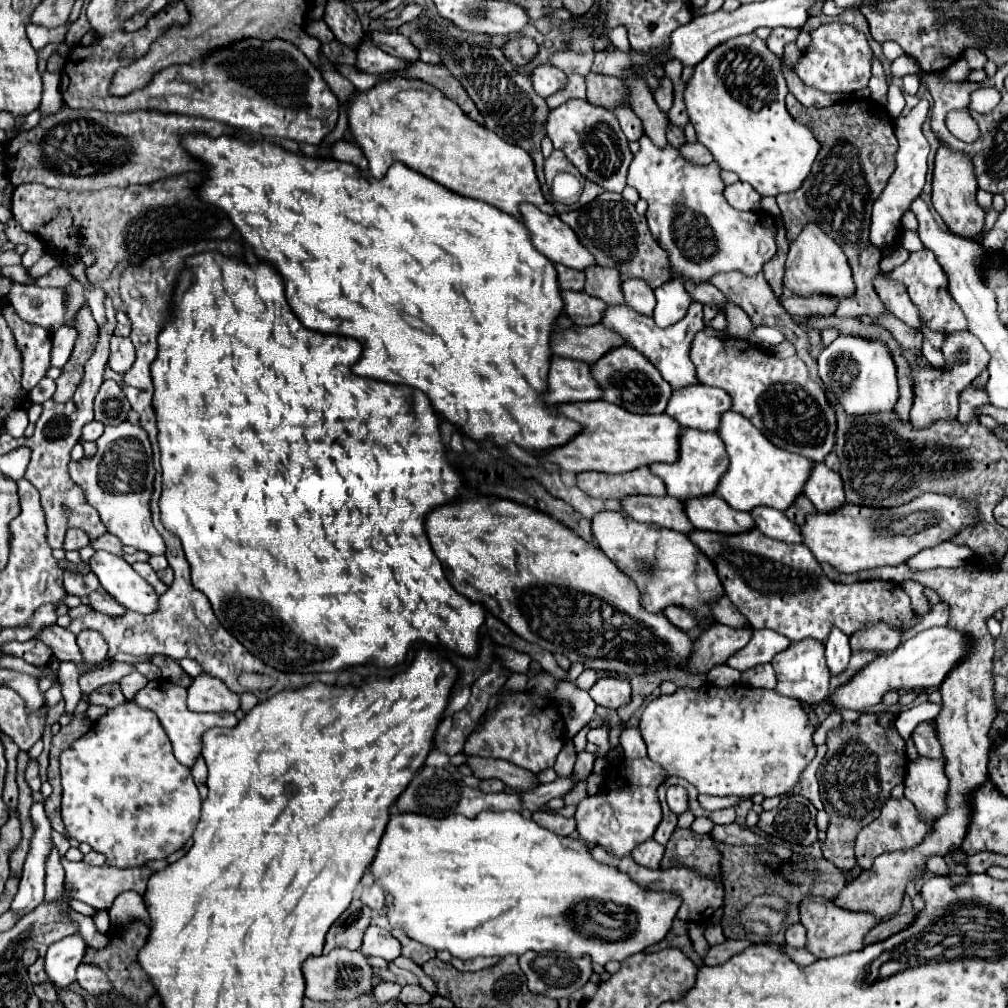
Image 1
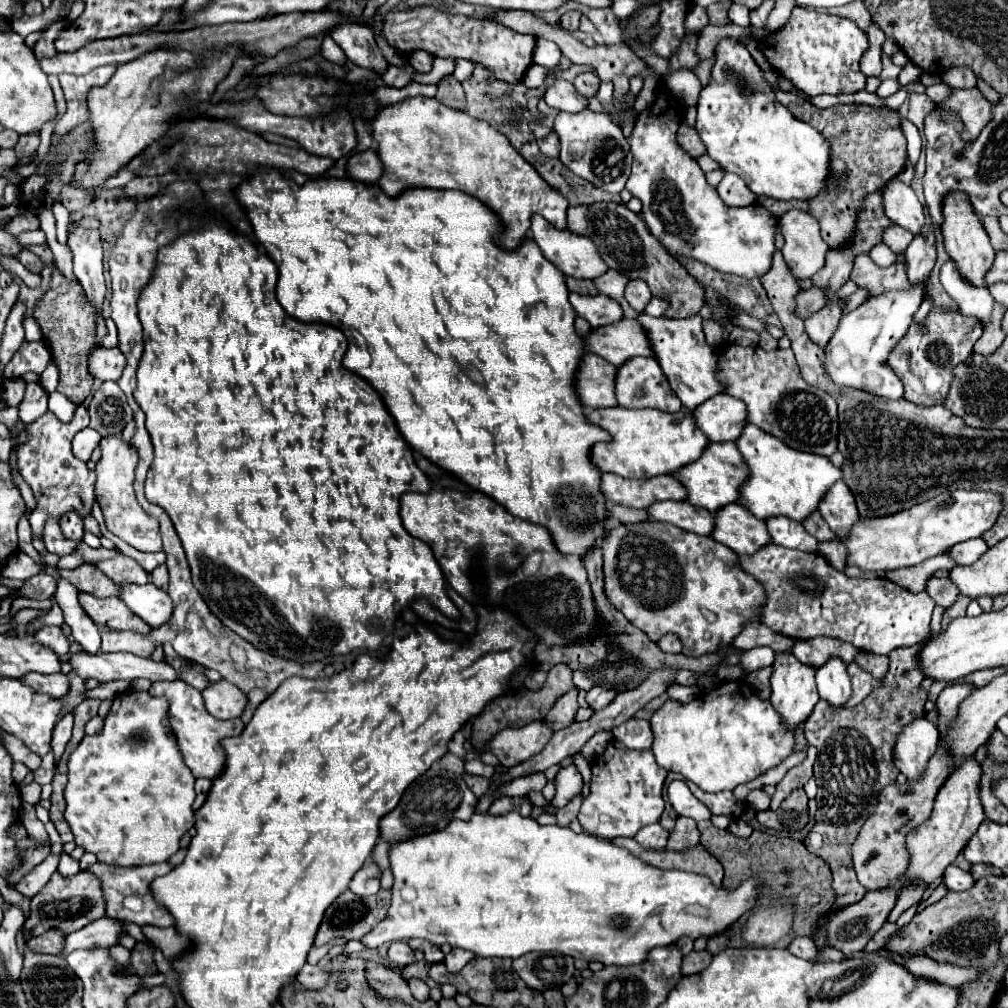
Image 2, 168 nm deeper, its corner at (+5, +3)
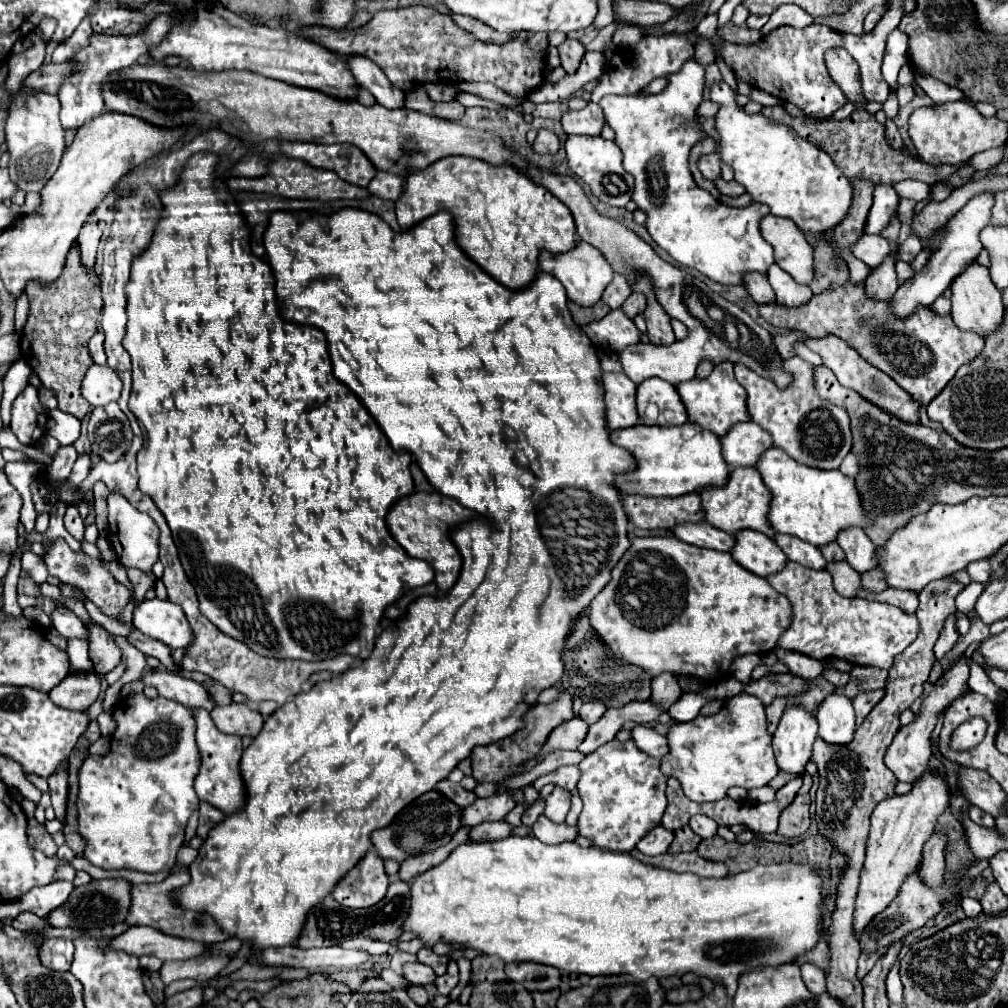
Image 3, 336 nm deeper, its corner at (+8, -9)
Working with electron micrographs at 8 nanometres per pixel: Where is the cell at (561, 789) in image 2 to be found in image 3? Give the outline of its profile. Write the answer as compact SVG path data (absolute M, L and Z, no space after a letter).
M556 786L552 790L552 794L546 798L546 810L544 814L552 820L552 822L564 822L568 808L570 808L570 792L566 788Z

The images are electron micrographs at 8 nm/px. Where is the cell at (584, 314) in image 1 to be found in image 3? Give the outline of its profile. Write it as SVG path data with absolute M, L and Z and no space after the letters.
M610 310L604 318L582 326L582 330L598 350L616 352L640 342L640 332L636 324L622 310Z

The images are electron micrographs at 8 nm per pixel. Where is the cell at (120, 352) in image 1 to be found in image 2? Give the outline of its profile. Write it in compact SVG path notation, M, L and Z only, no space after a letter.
M97 348L93 350L93 356L89 356L89 374L101 382L117 382L121 378L125 362L125 356L117 352L117 348Z

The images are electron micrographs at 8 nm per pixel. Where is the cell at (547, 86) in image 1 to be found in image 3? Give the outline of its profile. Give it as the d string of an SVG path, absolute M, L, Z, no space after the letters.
M588 102L582 110L568 110L562 114L560 120L566 134L586 134L586 136L598 136L604 126L604 114L600 104Z

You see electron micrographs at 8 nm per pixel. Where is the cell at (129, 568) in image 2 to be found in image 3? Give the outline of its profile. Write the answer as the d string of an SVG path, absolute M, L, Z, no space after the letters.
M54 538L54 540L50 542L50 546L46 548L46 554L44 554L44 562L46 562L46 566L48 566L50 576L58 576L62 582L74 584L74 586L82 588L84 594L86 594L86 598L92 600L104 614L108 614L108 616L112 616L112 618L114 618L114 616L128 604L128 600L130 600L130 590L128 590L122 582L114 580L108 572L104 572L104 568L100 566L98 560L88 558L88 556L84 556L84 554L82 554L82 556L74 554L74 552L70 550L70 546L66 544L64 538Z

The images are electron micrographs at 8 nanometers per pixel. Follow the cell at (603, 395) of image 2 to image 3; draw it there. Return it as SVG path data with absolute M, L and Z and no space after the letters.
M610 372L602 374L602 386L608 430L634 426L638 422L636 384L624 372Z

